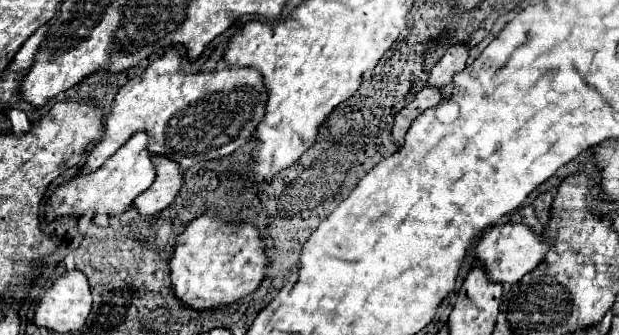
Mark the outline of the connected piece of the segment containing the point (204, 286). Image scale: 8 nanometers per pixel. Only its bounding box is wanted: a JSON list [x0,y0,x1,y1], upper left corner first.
[169,211,267,311]

